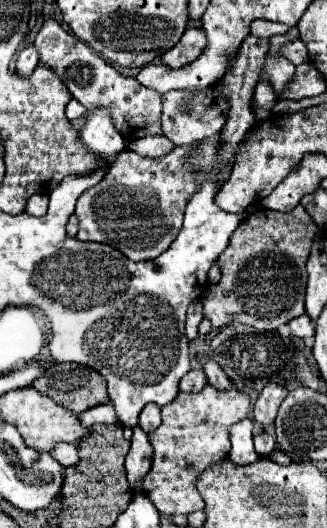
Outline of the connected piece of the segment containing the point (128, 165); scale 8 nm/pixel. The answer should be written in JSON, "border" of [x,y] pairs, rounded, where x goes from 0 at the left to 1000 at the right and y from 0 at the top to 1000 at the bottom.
{"border":[[[602,269],[535,277],[492,299],[450,299],[394,284],[364,288],[315,341],[260,360],[235,379],[235,451],[333,462],[413,496],[468,492],[498,481],[541,451],[560,428],[566,390],[621,345],[615,326],[590,326],[590,314],[572,307],[578,284],[590,284],[596,273]]]}

